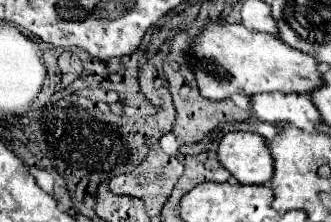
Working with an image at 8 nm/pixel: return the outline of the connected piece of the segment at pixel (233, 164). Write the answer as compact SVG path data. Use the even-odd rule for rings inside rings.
M226 133L216 153L222 167L242 185L262 185L272 177L272 155L266 147L266 139L256 133Z

